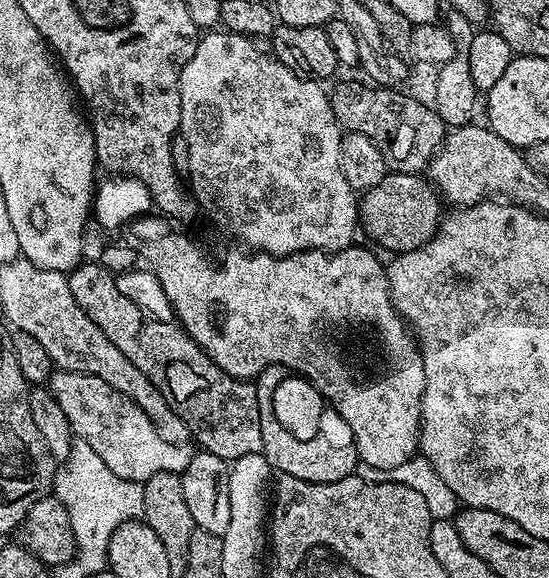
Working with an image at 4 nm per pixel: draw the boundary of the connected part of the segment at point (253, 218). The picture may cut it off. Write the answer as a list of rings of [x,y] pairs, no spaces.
[[[207,32],[200,37],[197,48],[193,52],[193,56],[189,60],[189,64],[185,64],[185,68],[181,72],[181,80],[179,81],[179,91],[181,92],[181,120],[179,121],[179,128],[181,136],[189,144],[189,168],[187,174],[189,175],[189,189],[197,203],[198,209],[203,210],[220,226],[223,230],[228,230],[235,238],[240,238],[244,242],[244,247],[250,248],[255,252],[262,252],[264,254],[274,254],[276,256],[282,256],[285,254],[299,254],[302,250],[326,250],[328,252],[334,252],[337,250],[346,250],[348,246],[352,245],[356,241],[355,230],[357,234],[357,227],[359,226],[359,203],[357,201],[356,191],[352,190],[349,180],[345,180],[345,175],[341,172],[341,140],[343,134],[341,133],[341,127],[339,121],[335,118],[335,113],[331,107],[331,99],[328,91],[322,90],[318,81],[310,78],[303,77],[302,74],[295,74],[289,68],[285,68],[285,64],[281,64],[278,58],[272,56],[270,53],[262,54],[258,50],[256,43],[252,39],[246,38],[243,34],[233,34],[230,32],[222,32],[223,34],[215,34],[219,32]]]

